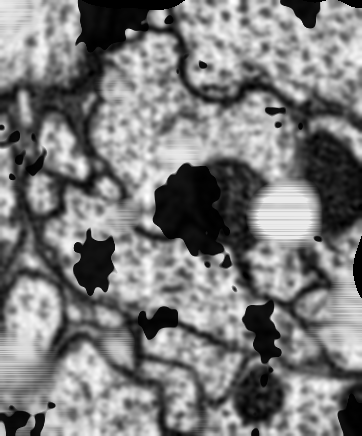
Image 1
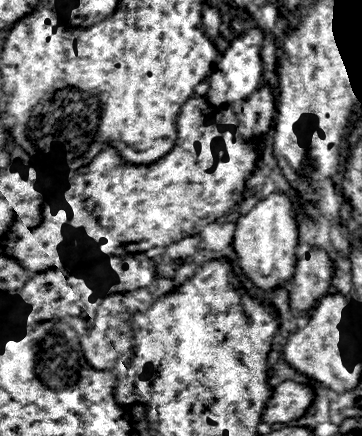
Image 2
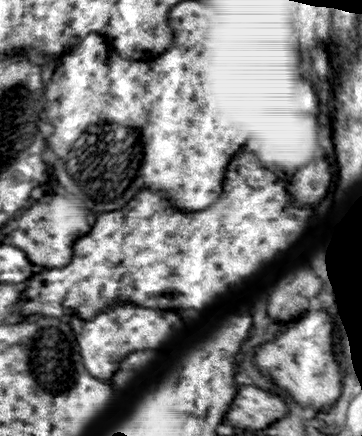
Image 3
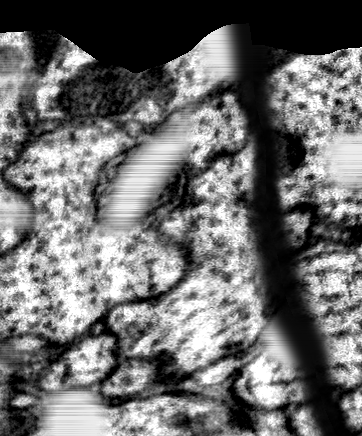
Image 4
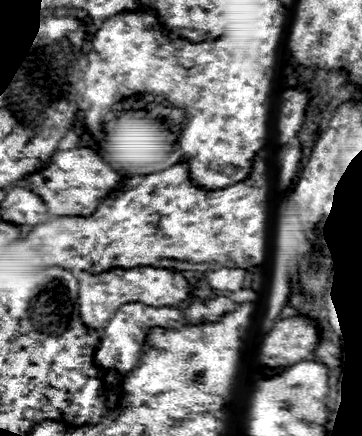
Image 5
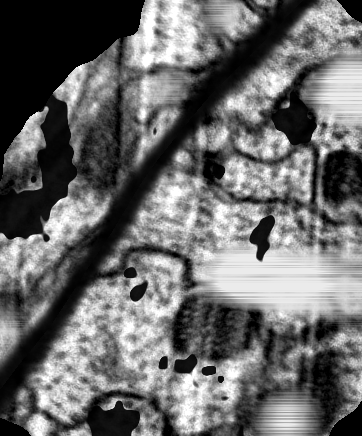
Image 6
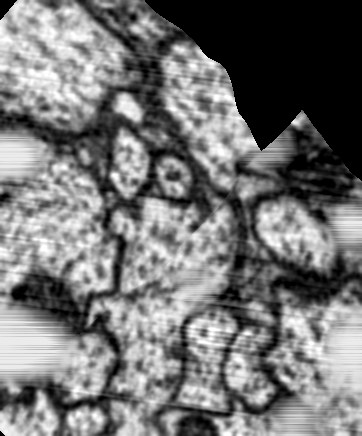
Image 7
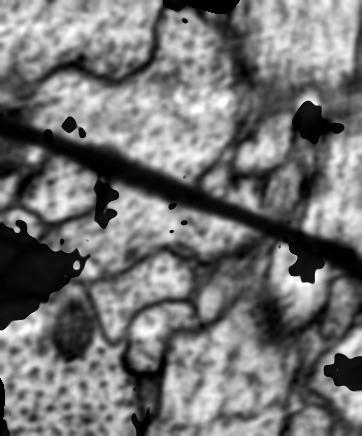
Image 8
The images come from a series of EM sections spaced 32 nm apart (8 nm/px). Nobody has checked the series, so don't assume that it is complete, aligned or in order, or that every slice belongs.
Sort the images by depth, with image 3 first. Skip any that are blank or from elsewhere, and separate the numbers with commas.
3, 4, 2, 5, 1, 6, 8, 7

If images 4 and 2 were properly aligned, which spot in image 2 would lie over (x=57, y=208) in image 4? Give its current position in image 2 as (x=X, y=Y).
(x=82, y=49)

